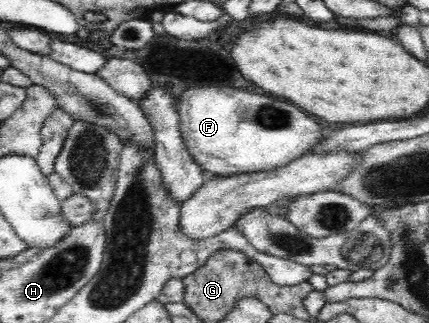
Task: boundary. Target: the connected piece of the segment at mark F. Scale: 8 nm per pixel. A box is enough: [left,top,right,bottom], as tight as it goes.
[177,87,327,176]

